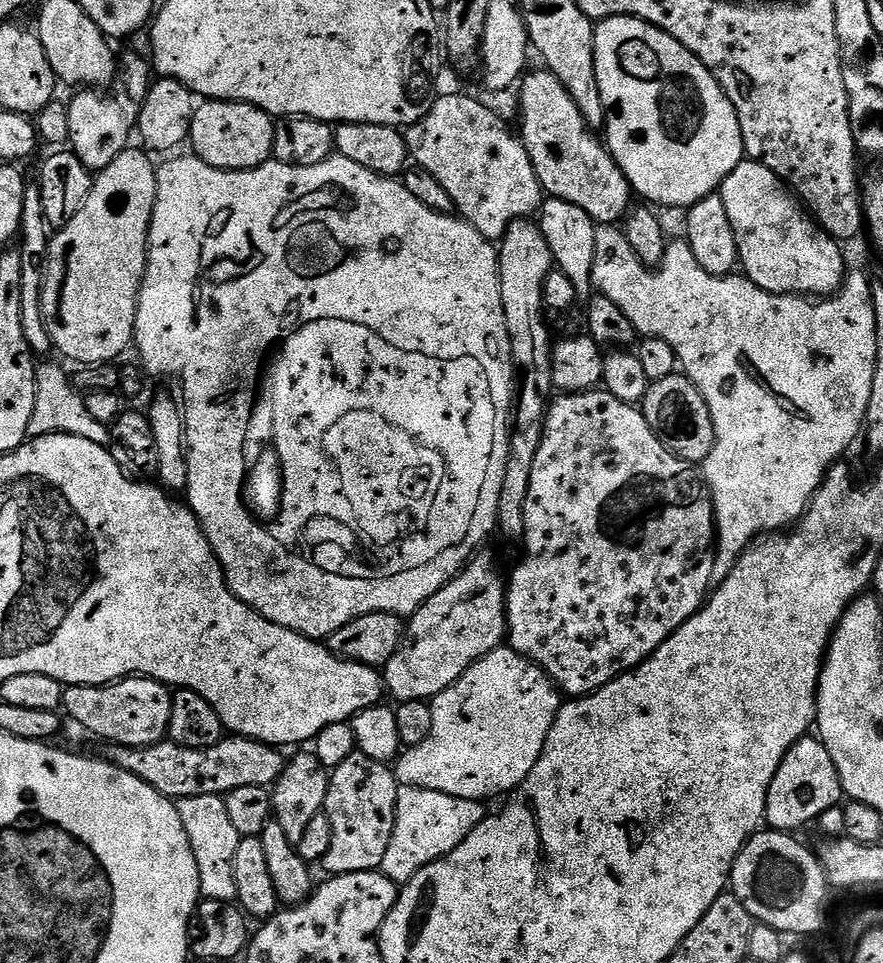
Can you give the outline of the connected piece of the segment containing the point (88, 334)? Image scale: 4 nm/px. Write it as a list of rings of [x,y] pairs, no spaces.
[[[135,146],[125,148],[122,154],[118,154],[118,158],[114,158],[114,162],[110,162],[110,166],[106,166],[101,172],[95,173],[90,194],[86,198],[86,202],[82,202],[82,210],[78,210],[78,214],[74,214],[74,218],[70,218],[70,222],[66,227],[59,229],[51,237],[48,245],[48,261],[44,270],[44,285],[41,288],[41,308],[44,315],[44,326],[52,339],[53,349],[57,353],[60,351],[68,360],[77,360],[77,365],[80,366],[111,364],[119,361],[119,356],[127,348],[130,348],[136,335],[136,307],[140,301],[140,288],[144,285],[144,275],[148,265],[148,231],[152,225],[152,215],[156,205],[157,169],[157,165],[155,163],[152,164],[153,157],[147,151],[137,148]]]

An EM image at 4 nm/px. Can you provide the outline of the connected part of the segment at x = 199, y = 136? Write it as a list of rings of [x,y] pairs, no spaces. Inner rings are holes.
[[[205,99],[197,107],[192,119],[191,144],[191,151],[199,160],[218,170],[250,170],[273,159],[276,150],[276,120],[253,104],[237,104],[235,100]]]

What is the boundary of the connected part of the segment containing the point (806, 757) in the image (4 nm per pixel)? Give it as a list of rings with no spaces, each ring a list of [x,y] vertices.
[[[809,734],[789,750],[786,758],[782,758],[782,766],[778,766],[774,782],[770,782],[764,819],[769,829],[791,833],[796,830],[792,828],[800,828],[818,819],[823,812],[830,811],[844,799],[844,788],[840,785],[834,758],[830,758],[830,750],[826,750],[826,746],[815,735]]]

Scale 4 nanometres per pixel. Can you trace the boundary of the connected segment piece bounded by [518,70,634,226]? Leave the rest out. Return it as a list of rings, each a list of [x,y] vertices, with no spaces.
[[[550,70],[544,72],[529,71],[519,81],[520,88],[520,116],[524,119],[524,132],[522,139],[524,148],[530,154],[534,170],[540,179],[540,186],[549,197],[557,196],[568,204],[573,204],[573,209],[588,215],[597,225],[616,226],[621,223],[622,217],[629,211],[634,200],[634,193],[628,179],[624,177],[622,169],[616,165],[616,159],[608,151],[605,141],[597,133],[588,128],[578,112],[578,106],[574,106],[574,98],[558,82],[558,78]]]

